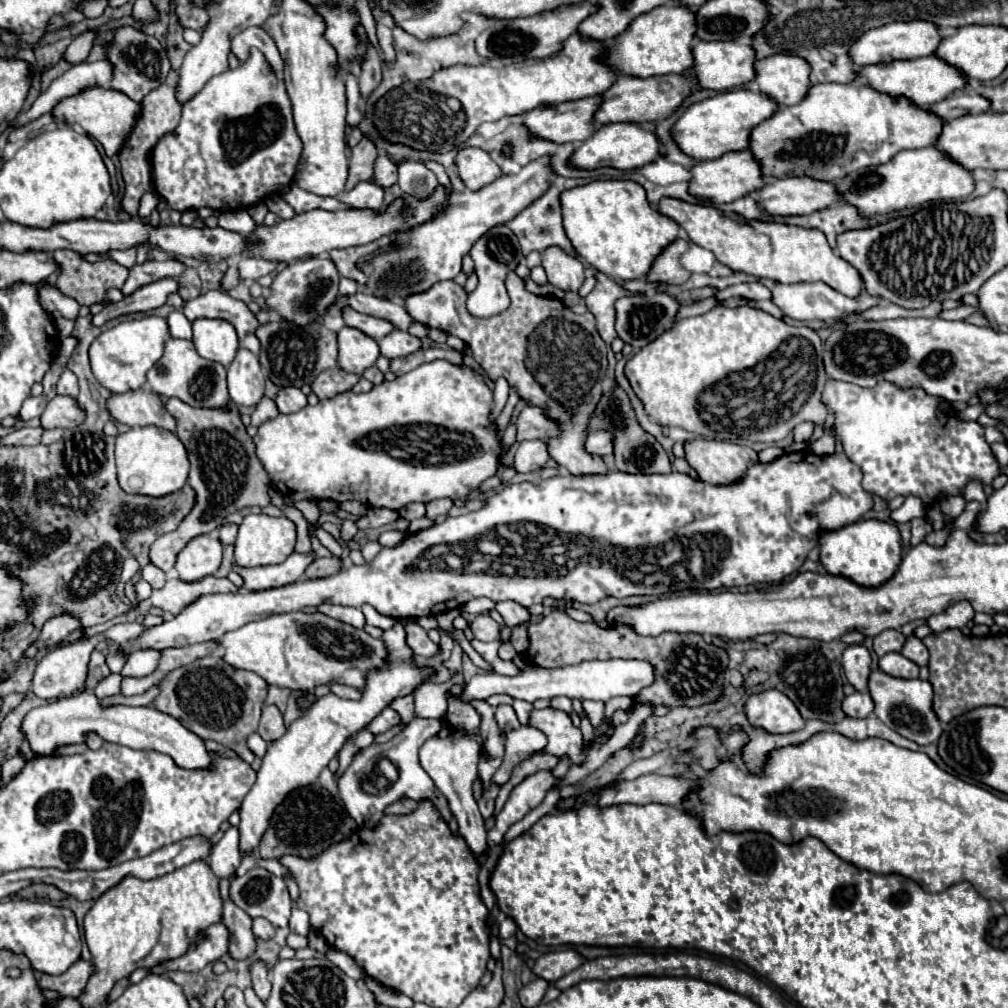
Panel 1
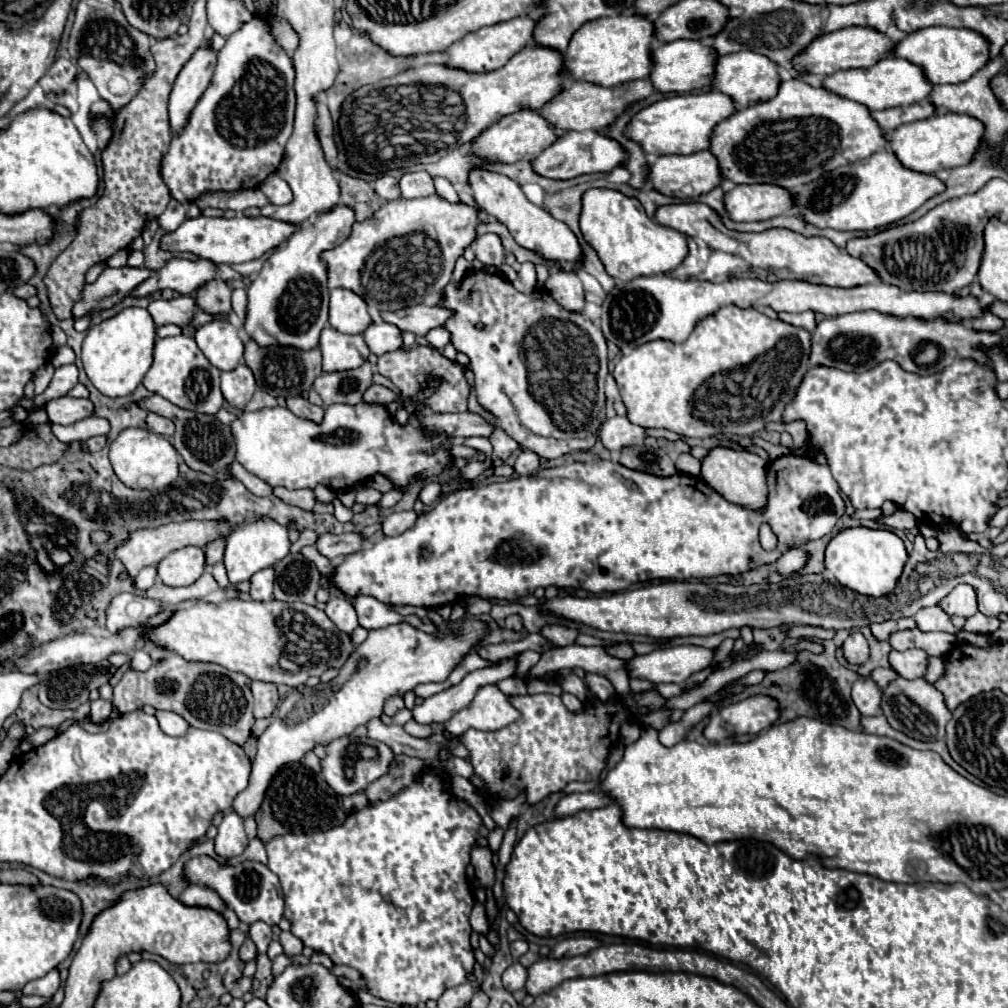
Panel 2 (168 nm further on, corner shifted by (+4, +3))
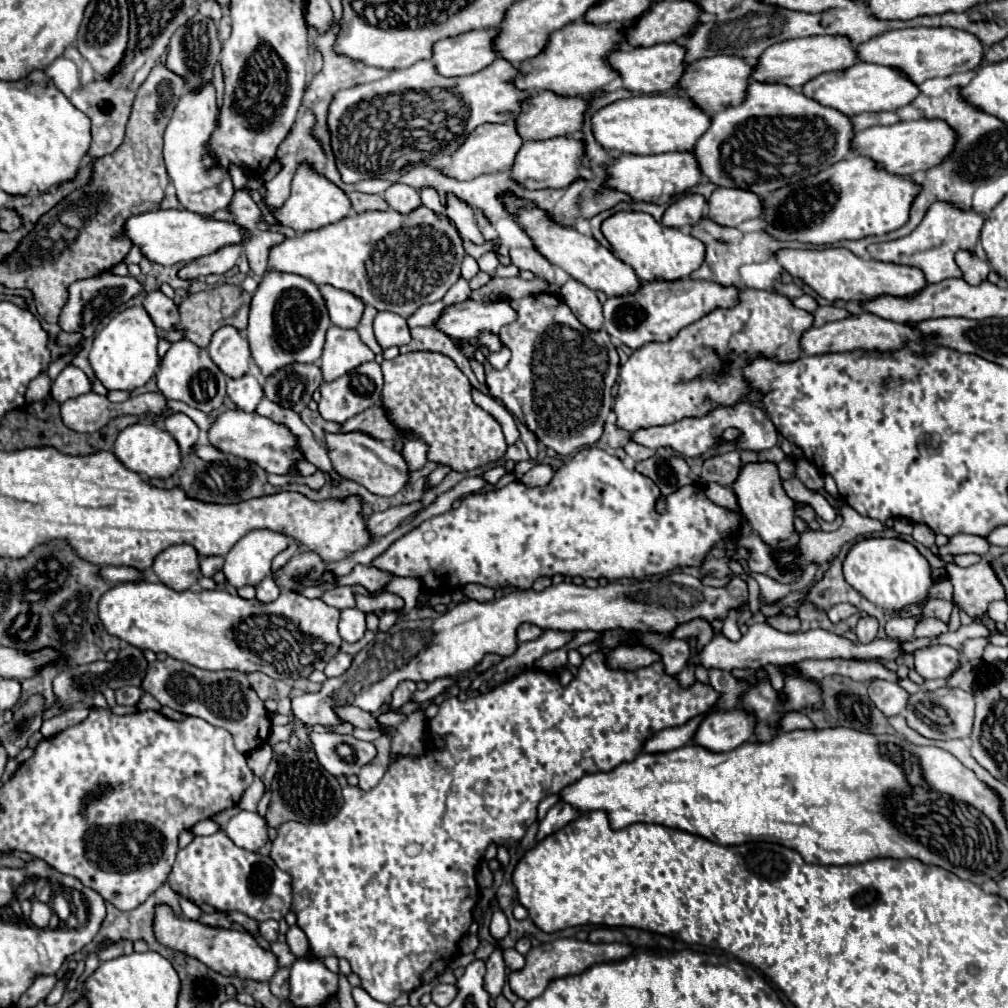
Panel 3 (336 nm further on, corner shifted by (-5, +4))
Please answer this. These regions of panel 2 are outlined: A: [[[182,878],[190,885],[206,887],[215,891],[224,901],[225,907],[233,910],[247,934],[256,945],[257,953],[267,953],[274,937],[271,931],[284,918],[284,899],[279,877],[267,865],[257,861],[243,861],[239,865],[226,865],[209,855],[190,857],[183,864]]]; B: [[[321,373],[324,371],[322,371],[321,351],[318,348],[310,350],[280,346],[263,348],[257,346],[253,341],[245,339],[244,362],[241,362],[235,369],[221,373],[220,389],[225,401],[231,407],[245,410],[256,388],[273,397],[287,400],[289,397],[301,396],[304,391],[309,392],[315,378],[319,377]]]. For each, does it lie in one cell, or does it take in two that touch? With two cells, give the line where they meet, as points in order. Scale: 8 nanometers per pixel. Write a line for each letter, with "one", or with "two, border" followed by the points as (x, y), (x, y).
A: two, border (245, 927), (252, 922), (262, 920), (273, 928)
B: two, border (244, 361), (244, 364), (254, 377), (256, 387)

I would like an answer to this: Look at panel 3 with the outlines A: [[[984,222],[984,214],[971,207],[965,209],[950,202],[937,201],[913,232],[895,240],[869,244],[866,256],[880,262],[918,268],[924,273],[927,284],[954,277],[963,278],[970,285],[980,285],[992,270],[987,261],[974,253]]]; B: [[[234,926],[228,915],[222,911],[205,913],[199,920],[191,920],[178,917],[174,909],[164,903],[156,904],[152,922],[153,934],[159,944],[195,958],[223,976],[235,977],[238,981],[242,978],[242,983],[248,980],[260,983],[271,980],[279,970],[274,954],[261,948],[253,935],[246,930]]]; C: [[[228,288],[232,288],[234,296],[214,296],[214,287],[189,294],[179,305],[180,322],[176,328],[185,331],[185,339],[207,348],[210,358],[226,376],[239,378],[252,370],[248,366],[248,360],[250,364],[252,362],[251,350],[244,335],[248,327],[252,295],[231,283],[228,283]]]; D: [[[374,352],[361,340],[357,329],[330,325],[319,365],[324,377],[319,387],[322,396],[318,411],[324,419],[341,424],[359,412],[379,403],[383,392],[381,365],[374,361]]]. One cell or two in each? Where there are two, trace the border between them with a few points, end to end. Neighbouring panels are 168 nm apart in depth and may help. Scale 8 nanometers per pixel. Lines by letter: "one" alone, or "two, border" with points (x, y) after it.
A: two, border (973, 253), (959, 250), (955, 254), (955, 262), (961, 270), (963, 277)
B: two, border (198, 920), (216, 927), (234, 927)
C: two, border (243, 332), (233, 325), (222, 325), (211, 336), (207, 347)
D: two, border (373, 361), (365, 361), (335, 379), (324, 381)

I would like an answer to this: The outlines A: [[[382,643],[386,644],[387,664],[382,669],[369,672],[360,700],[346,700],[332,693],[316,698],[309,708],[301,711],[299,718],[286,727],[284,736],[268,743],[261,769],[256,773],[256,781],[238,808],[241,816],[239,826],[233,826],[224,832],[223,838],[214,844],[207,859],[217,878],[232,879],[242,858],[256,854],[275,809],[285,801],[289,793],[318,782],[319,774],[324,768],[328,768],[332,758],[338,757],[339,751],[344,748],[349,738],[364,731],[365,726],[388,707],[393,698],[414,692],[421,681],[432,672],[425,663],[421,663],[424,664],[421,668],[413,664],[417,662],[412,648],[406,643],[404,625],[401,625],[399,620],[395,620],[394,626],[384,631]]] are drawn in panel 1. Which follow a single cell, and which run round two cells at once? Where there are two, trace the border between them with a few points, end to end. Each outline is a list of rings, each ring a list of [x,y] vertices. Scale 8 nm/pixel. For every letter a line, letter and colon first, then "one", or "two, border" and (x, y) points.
A: two, border (237, 827), (238, 848), (244, 855)

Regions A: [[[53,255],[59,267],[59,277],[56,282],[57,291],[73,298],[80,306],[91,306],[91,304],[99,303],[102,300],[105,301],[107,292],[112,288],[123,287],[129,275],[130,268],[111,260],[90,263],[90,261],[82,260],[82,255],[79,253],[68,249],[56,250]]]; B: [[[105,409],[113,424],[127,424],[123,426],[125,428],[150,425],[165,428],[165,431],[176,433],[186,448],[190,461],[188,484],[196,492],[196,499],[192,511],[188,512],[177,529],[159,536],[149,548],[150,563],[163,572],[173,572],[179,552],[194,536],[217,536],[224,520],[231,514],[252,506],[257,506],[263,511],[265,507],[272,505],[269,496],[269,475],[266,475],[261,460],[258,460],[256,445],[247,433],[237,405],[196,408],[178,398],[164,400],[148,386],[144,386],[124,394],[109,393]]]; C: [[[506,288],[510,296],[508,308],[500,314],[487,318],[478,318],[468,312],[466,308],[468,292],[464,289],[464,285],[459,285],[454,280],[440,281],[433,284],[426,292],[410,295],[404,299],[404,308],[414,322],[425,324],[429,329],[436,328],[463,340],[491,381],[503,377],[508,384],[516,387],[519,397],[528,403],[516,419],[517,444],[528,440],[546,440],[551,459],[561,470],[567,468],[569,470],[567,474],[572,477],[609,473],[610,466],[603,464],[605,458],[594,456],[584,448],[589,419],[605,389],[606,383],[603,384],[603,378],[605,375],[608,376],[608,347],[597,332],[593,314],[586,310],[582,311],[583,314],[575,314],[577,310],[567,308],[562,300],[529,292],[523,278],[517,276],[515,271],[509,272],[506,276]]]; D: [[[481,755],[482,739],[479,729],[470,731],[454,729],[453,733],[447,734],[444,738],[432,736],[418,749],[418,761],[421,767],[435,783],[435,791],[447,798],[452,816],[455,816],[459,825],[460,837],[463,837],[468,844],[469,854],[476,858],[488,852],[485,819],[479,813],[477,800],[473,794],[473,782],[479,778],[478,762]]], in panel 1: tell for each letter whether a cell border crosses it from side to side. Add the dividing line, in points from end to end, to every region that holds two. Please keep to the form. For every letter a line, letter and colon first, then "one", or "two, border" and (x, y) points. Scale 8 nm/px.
A: one
B: two, border (165, 400), (164, 406), (176, 420), (176, 432)
C: two, border (528, 405), (541, 406), (558, 422), (558, 433), (545, 439)
D: one

